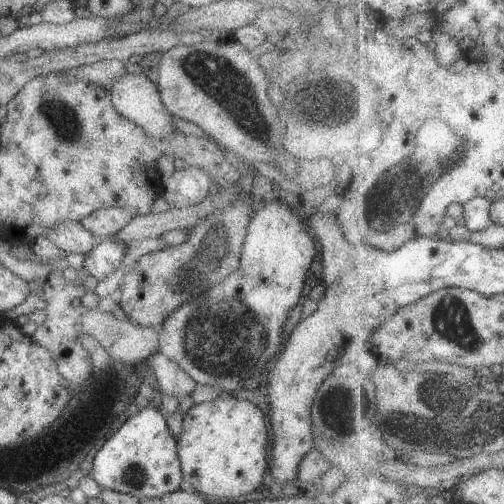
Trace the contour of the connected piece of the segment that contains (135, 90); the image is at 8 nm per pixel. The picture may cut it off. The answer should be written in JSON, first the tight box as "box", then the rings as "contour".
{"box":[108,73,178,140],"contour":[[[129,73],[123,74],[117,82],[113,82],[109,86],[108,92],[113,110],[121,118],[125,118],[125,120],[133,122],[135,126],[139,126],[147,138],[161,138],[161,140],[165,140],[167,134],[178,131],[175,123],[172,122],[173,116],[165,109],[159,98],[155,84],[149,78],[146,78],[144,74],[139,76]]]}

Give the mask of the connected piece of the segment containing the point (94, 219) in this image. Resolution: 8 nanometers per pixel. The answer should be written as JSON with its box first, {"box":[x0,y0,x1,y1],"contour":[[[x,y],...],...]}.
{"box":[80,208,133,240],"contour":[[[101,208],[82,218],[80,224],[93,234],[93,237],[103,240],[114,237],[123,226],[133,220],[133,212],[129,208]]]}

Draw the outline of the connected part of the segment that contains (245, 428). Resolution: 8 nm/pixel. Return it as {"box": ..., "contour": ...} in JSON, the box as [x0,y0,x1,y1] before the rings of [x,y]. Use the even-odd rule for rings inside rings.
{"box":[176,395,268,502],"contour":[[[220,395],[211,402],[194,405],[183,415],[181,433],[176,442],[176,454],[182,478],[195,490],[205,494],[209,501],[226,502],[231,498],[247,496],[257,490],[268,467],[267,432],[261,410],[246,400],[235,400]]]}

